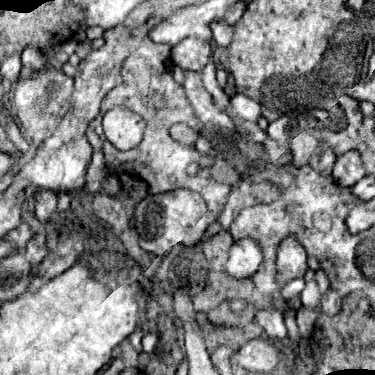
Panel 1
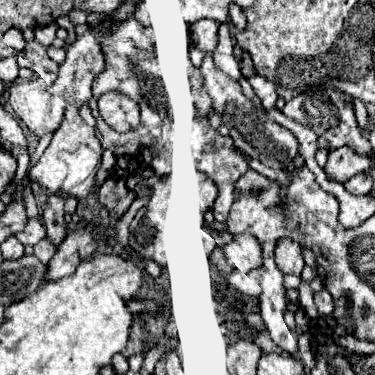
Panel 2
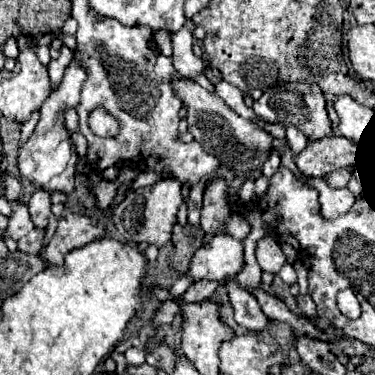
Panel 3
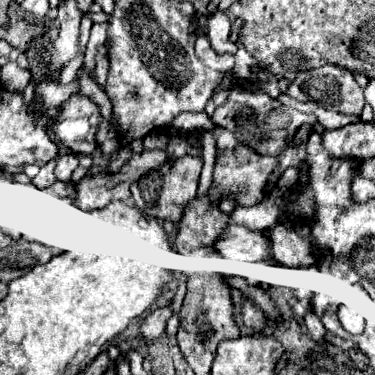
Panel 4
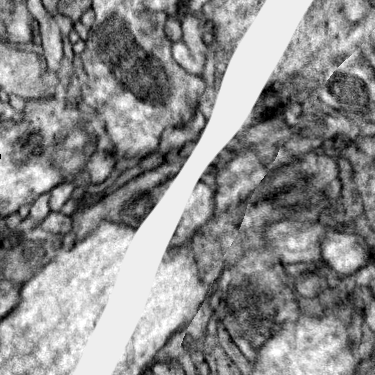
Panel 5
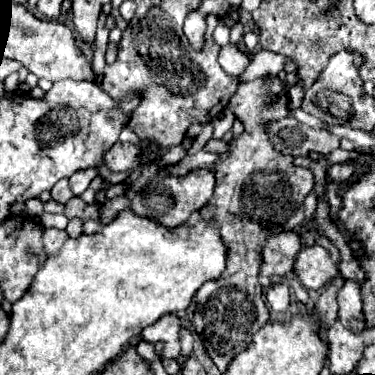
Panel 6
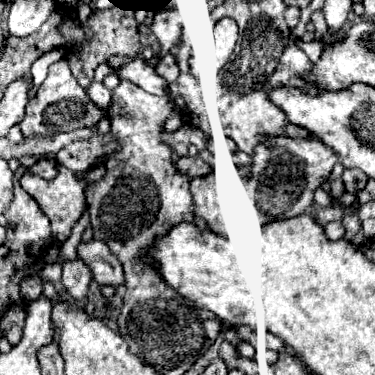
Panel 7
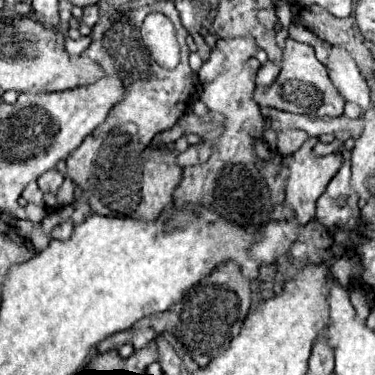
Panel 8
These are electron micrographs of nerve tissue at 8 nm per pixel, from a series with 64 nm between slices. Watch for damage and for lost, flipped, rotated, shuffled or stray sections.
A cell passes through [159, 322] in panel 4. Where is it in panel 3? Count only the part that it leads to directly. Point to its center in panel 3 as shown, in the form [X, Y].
[169, 311]

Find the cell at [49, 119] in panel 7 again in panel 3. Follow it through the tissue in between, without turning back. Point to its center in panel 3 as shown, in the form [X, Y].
[297, 105]

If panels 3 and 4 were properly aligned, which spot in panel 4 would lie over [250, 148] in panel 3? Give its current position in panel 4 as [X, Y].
[281, 132]

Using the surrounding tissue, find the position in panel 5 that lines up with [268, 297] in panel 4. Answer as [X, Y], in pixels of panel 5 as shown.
[325, 284]

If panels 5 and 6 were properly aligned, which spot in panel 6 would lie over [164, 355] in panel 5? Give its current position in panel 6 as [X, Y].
[151, 335]

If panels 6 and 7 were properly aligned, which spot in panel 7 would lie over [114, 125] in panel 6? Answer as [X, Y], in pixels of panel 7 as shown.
[318, 128]

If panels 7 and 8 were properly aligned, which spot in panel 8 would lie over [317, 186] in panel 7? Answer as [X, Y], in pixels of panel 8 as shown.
[86, 187]

